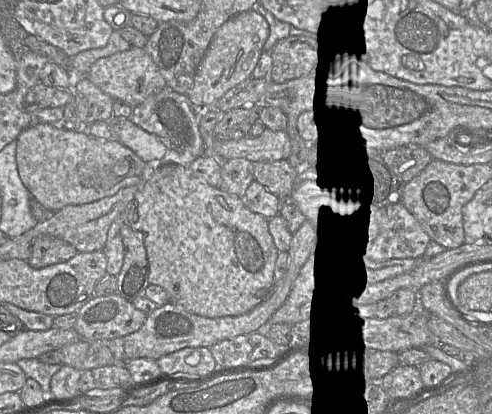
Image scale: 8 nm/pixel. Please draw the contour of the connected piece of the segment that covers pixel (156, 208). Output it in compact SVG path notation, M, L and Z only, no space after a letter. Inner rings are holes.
M167 163L155 168L123 211L123 220L132 229L143 234L148 262L149 283L163 288L169 296L169 302L182 307L187 312L206 318L240 316L250 312L263 302L275 283L274 268L279 252L268 229L269 219L248 209L242 198L229 194L220 188L215 188L196 177L188 166Z

